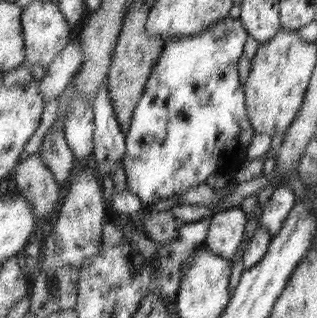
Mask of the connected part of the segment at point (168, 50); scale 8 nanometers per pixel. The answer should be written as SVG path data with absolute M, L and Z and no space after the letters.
M227 17L201 35L171 38L165 41L161 57L136 106L127 152L123 159L126 184L146 204L158 203L172 195L181 195L206 183L215 173L229 175L248 160L248 147L256 132L249 118L246 86L242 85L242 55L249 32L239 18Z

